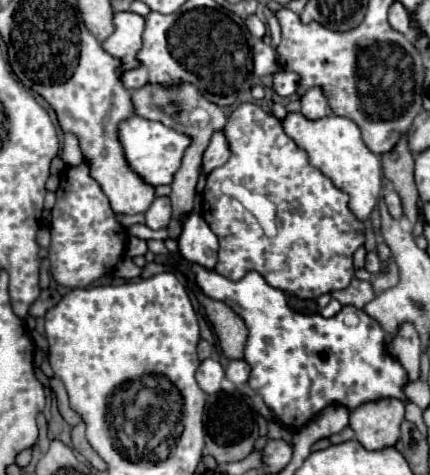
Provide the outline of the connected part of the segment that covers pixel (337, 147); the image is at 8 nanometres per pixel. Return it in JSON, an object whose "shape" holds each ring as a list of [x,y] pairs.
{"shape":[[[287,112],[287,116],[281,120],[285,134],[307,152],[311,166],[319,168],[331,182],[349,194],[349,208],[359,220],[367,220],[371,210],[375,208],[375,202],[381,196],[381,162],[379,156],[373,154],[363,138],[359,126],[343,116],[327,116],[315,120],[307,120],[301,112]]]}

